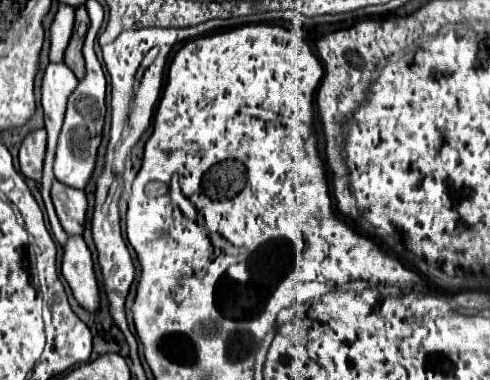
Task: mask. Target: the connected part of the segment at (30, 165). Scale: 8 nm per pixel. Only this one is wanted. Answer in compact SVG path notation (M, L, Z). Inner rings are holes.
M44 127L26 133L20 145L20 171L26 177L40 181L42 177L42 163L46 151L46 131Z

